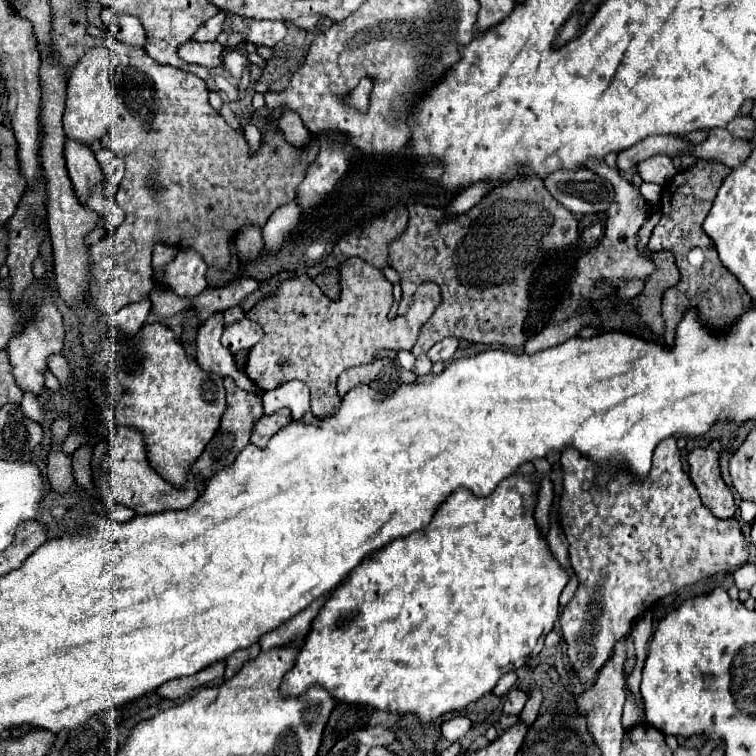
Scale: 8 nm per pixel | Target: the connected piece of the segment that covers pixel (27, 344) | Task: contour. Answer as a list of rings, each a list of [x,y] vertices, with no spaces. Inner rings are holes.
[[[47,296],[39,302],[39,312],[35,314],[35,320],[31,324],[27,324],[27,328],[23,332],[19,332],[17,336],[13,336],[7,352],[11,356],[11,366],[13,366],[13,378],[15,384],[23,390],[23,392],[31,392],[33,396],[41,396],[45,390],[45,372],[47,372],[47,360],[51,354],[59,354],[63,348],[63,322],[61,322],[61,314],[53,304],[53,298]]]

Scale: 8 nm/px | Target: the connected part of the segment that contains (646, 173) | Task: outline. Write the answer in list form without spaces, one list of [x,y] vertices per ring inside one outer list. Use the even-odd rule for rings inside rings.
[[[657,154],[653,158],[647,158],[637,164],[637,170],[645,182],[655,184],[667,184],[677,174],[677,168],[673,166],[673,160],[667,154]]]

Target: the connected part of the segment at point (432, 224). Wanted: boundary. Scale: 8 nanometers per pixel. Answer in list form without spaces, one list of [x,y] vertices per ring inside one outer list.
[[[521,176],[521,180],[513,180],[507,186],[491,190],[479,204],[459,216],[435,220],[435,212],[445,212],[445,208],[425,206],[421,202],[407,202],[407,210],[409,224],[405,232],[395,242],[391,242],[387,256],[391,268],[395,268],[401,278],[403,296],[399,302],[399,314],[405,314],[411,308],[413,294],[417,286],[423,284],[423,280],[435,282],[441,288],[441,304],[423,324],[411,354],[425,354],[433,344],[447,336],[463,338],[473,344],[503,344],[509,348],[523,346],[523,322],[529,306],[529,282],[533,278],[533,270],[545,260],[549,252],[577,244],[579,230],[573,214],[557,204],[557,200],[553,200],[553,196],[543,186],[543,180],[537,180],[535,176]]]

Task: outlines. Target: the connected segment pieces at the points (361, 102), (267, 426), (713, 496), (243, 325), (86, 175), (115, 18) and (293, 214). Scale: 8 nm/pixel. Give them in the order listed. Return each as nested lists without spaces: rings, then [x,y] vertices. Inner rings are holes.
[[[361,80],[359,86],[353,90],[353,96],[349,96],[349,104],[361,112],[365,112],[369,108],[369,92],[373,88],[373,80]]]
[[[287,408],[275,412],[275,414],[271,414],[271,416],[263,416],[263,418],[255,424],[255,428],[253,428],[253,432],[251,432],[251,442],[253,442],[255,446],[259,446],[259,448],[265,448],[265,444],[269,442],[269,438],[271,438],[273,434],[277,434],[283,426],[287,426],[291,420],[293,420],[293,416],[291,416],[291,412],[289,412]]]
[[[711,440],[707,448],[695,448],[689,452],[689,476],[701,494],[701,502],[717,516],[731,518],[735,514],[735,500],[719,470],[721,442]]]
[[[243,318],[237,324],[225,326],[221,344],[227,350],[231,350],[231,354],[235,354],[239,350],[251,350],[261,338],[263,338],[263,328],[247,318]]]
[[[67,140],[65,144],[65,160],[69,178],[73,182],[73,190],[79,196],[79,202],[87,206],[87,198],[97,184],[105,182],[105,174],[95,160],[95,154],[89,146],[79,144],[75,140]]]
[[[103,8],[101,20],[107,33],[115,40],[133,47],[143,47],[145,45],[145,30],[137,16],[119,14],[119,12],[113,12],[111,8]]]
[[[297,198],[291,200],[289,204],[281,206],[263,226],[263,238],[265,238],[265,248],[267,250],[279,250],[281,244],[291,236],[293,228],[297,226],[299,220],[299,202]]]

